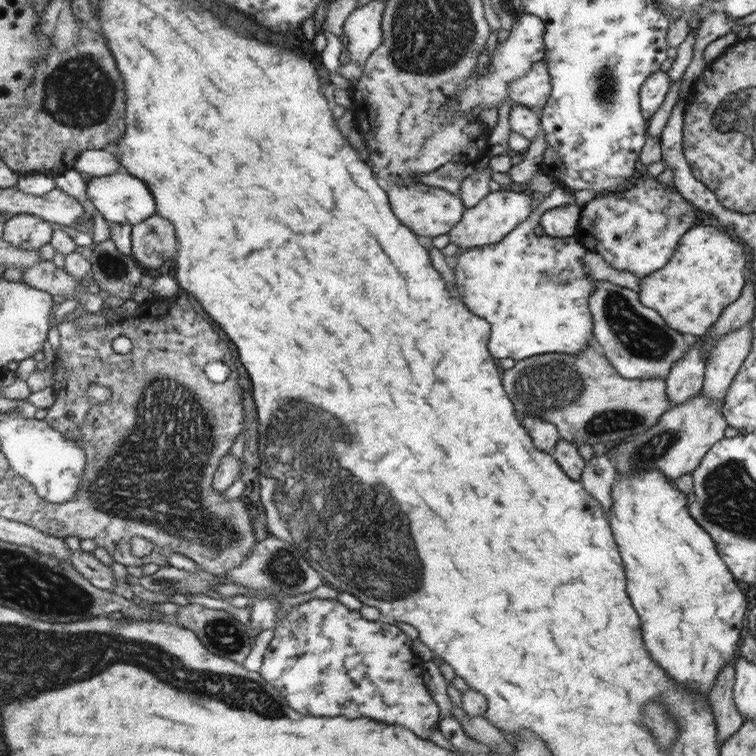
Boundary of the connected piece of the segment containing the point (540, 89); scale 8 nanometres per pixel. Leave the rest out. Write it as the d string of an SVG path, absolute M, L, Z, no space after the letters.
M535 62L535 66L527 70L523 78L511 81L507 89L510 102L529 108L545 105L550 96L550 75L547 76L547 72L549 70L545 70L543 62Z

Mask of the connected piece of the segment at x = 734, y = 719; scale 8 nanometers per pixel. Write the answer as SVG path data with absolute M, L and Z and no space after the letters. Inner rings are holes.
M731 665L722 666L715 677L715 686L709 689L706 696L713 719L717 723L720 741L731 736L743 724L743 718L732 700L733 679L734 668Z

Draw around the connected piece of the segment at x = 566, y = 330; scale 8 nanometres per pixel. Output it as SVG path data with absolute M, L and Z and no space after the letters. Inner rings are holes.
M554 182L553 190L540 199L540 205L533 212L533 218L527 218L519 230L511 230L503 242L497 244L465 249L450 260L450 266L455 274L454 290L459 292L461 302L467 302L479 318L487 318L491 322L491 356L493 358L511 358L520 361L545 352L577 354L589 346L588 342L593 337L593 318L589 309L589 298L594 291L593 279L585 273L585 264L580 258L587 252L575 237L563 239L535 236L533 226L543 210L549 207L575 204L574 190L566 189L561 183Z

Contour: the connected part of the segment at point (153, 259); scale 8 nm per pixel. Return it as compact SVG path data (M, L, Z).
M158 214L134 225L132 230L133 257L145 269L156 269L171 260L177 252L175 226Z

